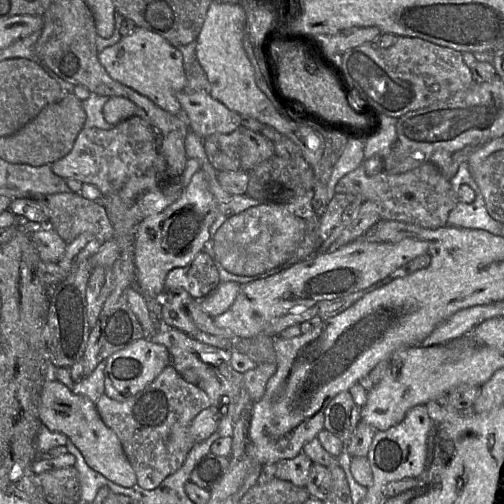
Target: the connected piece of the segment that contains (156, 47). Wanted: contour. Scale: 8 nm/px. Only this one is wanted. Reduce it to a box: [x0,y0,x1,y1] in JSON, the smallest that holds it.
[98,27,187,115]

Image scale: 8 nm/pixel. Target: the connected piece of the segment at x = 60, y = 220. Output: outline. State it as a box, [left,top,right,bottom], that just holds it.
[34,191,114,244]

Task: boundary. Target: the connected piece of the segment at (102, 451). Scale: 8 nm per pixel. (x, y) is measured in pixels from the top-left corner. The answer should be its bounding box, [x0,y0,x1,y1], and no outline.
[38,378,137,487]

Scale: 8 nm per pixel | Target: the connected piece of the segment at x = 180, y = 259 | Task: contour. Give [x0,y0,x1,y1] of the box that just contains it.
[133,170,217,298]

